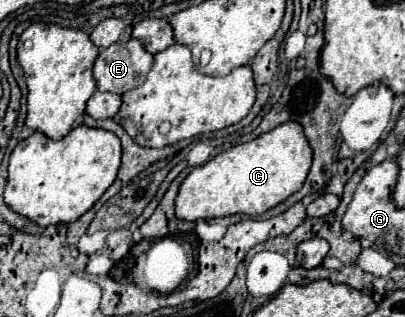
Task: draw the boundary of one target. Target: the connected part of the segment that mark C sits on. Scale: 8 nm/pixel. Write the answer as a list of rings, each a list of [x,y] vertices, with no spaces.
[[[287,121],[257,139],[235,145],[233,149],[209,159],[205,165],[191,169],[175,197],[175,215],[183,221],[197,221],[237,213],[265,213],[301,189],[311,167],[311,155],[301,125]]]

